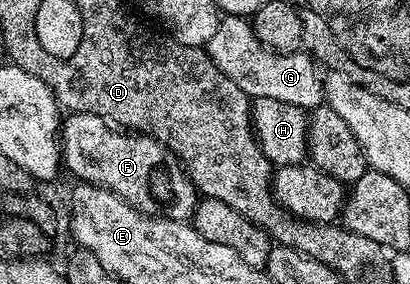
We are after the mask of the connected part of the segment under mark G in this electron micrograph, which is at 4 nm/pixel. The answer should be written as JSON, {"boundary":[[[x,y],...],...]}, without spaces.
{"boundary":[[[221,16],[218,31],[214,31],[213,37],[208,40],[206,52],[218,71],[234,79],[249,98],[278,99],[278,103],[290,103],[305,111],[325,104],[324,83],[317,62],[304,51],[274,53],[265,49],[248,17]]]}

